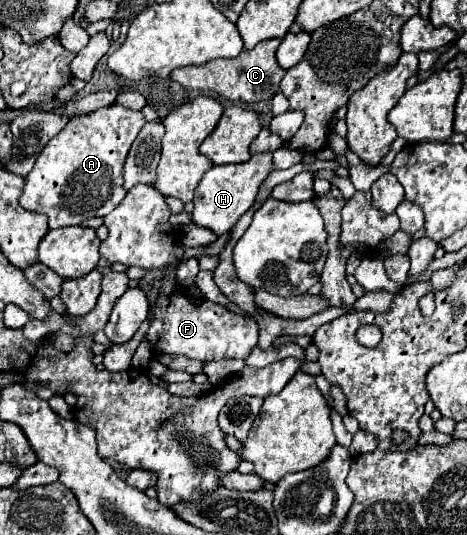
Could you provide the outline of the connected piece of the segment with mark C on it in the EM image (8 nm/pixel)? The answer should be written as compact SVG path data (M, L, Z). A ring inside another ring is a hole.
M280 38L264 40L254 50L242 50L240 56L230 60L212 60L204 66L190 66L172 72L172 80L182 84L186 90L200 90L200 92L216 92L218 96L242 104L252 106L262 100L270 100L274 94L280 92L280 82L284 78L284 68L276 62L276 50L280 46Z

